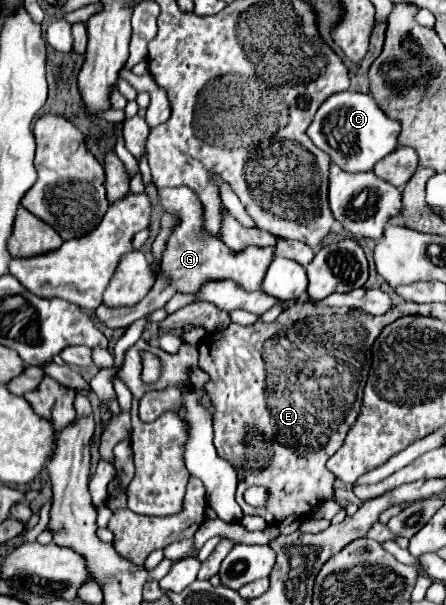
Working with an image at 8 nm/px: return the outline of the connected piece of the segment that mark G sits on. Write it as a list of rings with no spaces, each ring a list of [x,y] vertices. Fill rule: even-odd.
[[[186,185],[176,189],[160,189],[158,195],[164,205],[164,211],[172,211],[180,217],[180,225],[174,229],[172,237],[168,239],[164,259],[162,259],[162,273],[158,275],[152,291],[134,307],[110,309],[106,305],[100,305],[96,309],[96,317],[110,329],[128,327],[142,315],[154,312],[154,309],[163,308],[170,300],[170,287],[182,293],[196,293],[204,281],[234,279],[244,289],[256,291],[260,289],[266,269],[274,259],[276,247],[248,247],[248,249],[242,249],[240,253],[232,253],[232,249],[228,249],[220,239],[212,237],[212,233],[204,229],[204,205],[200,205],[200,199],[196,197],[196,193],[192,193],[192,189],[188,189]]]

